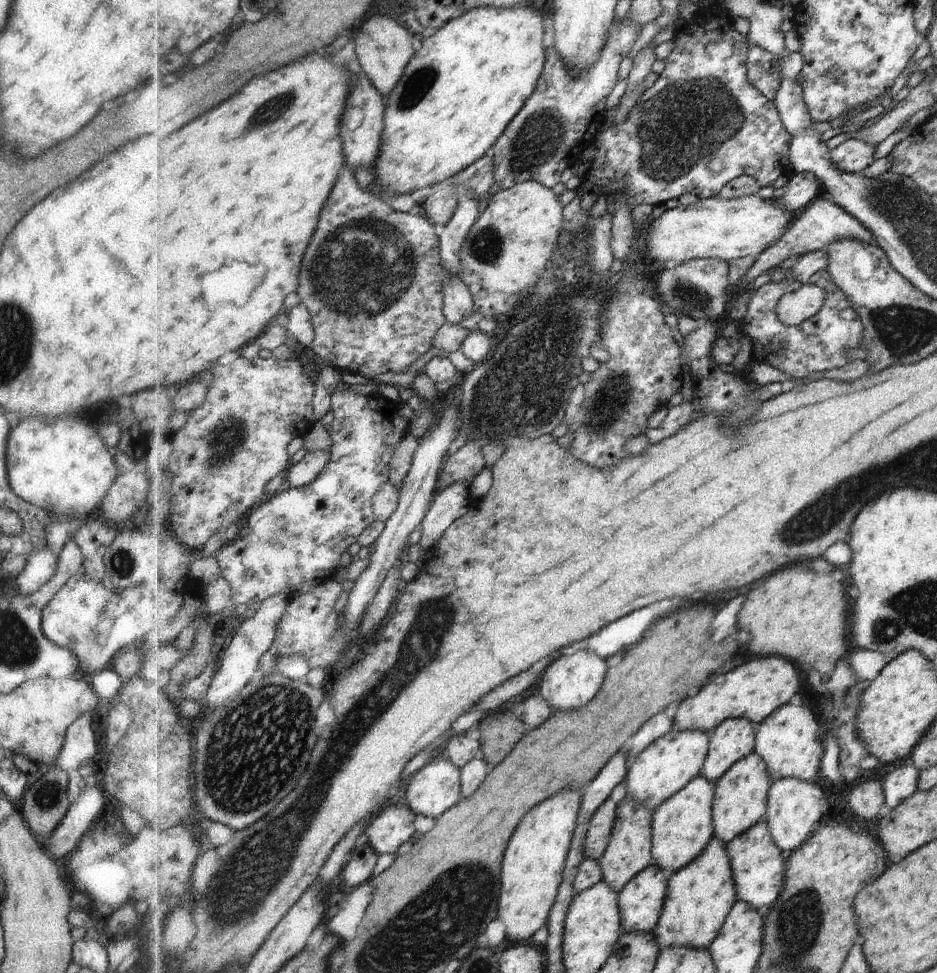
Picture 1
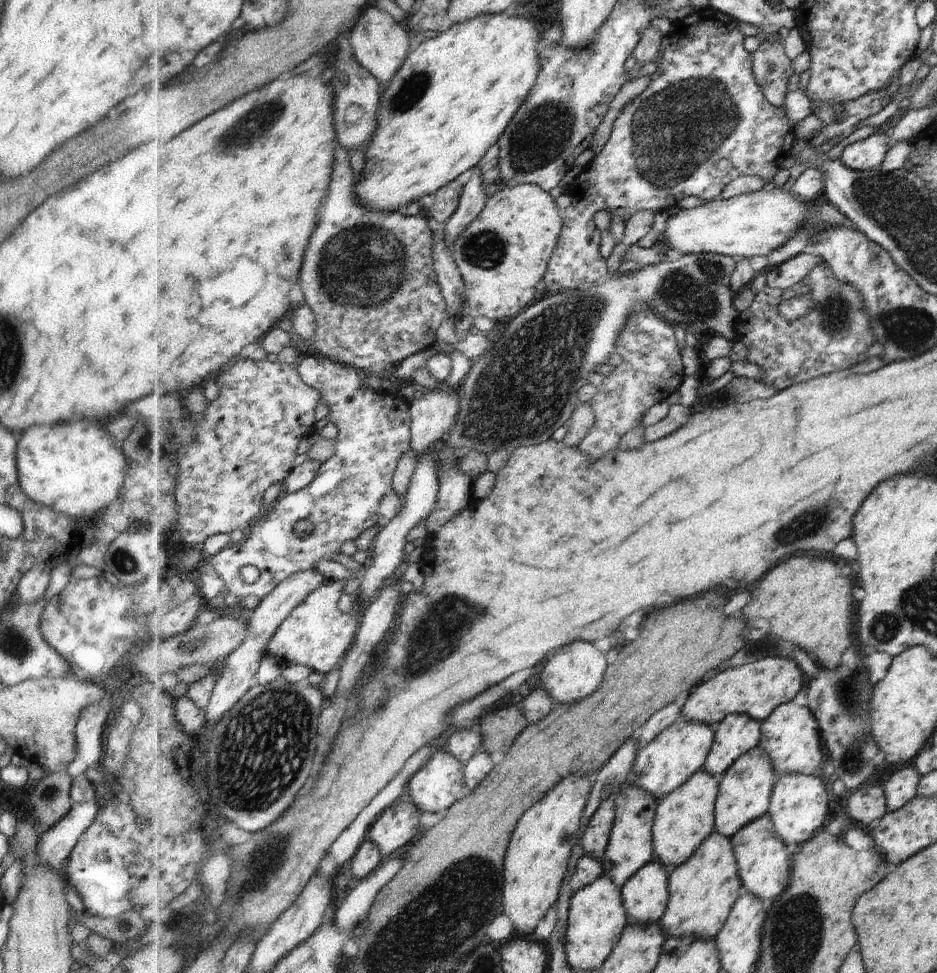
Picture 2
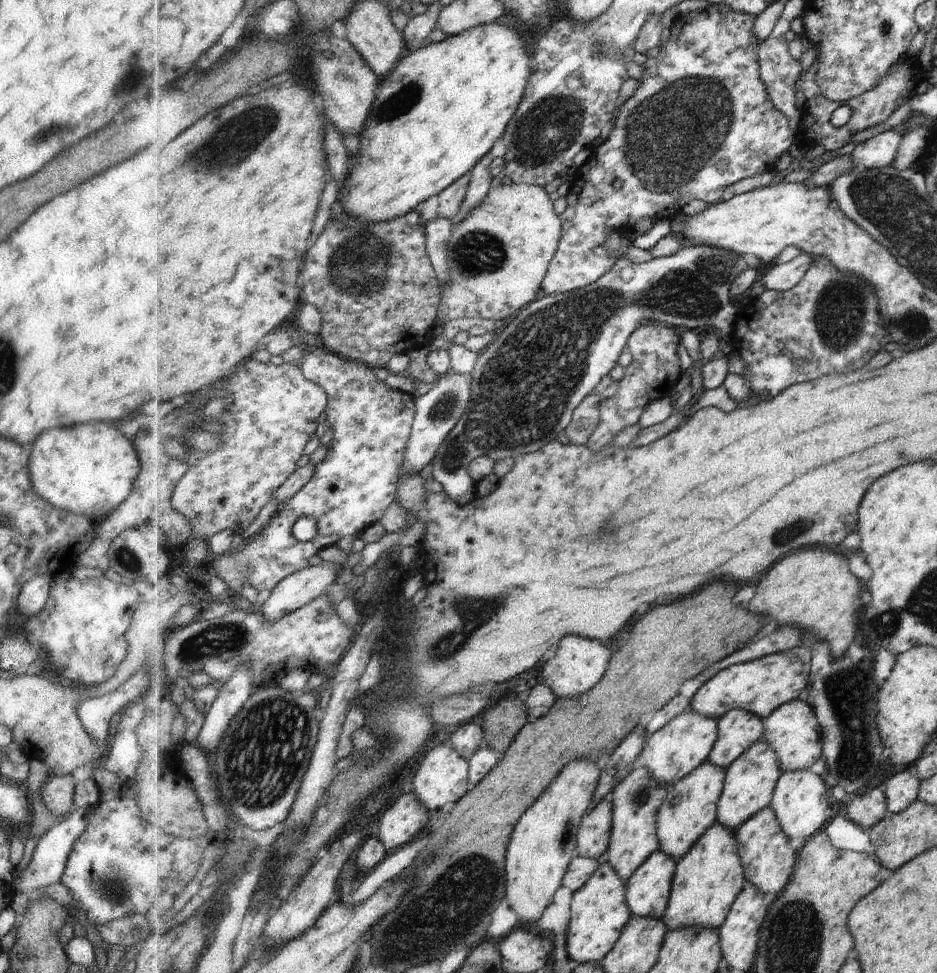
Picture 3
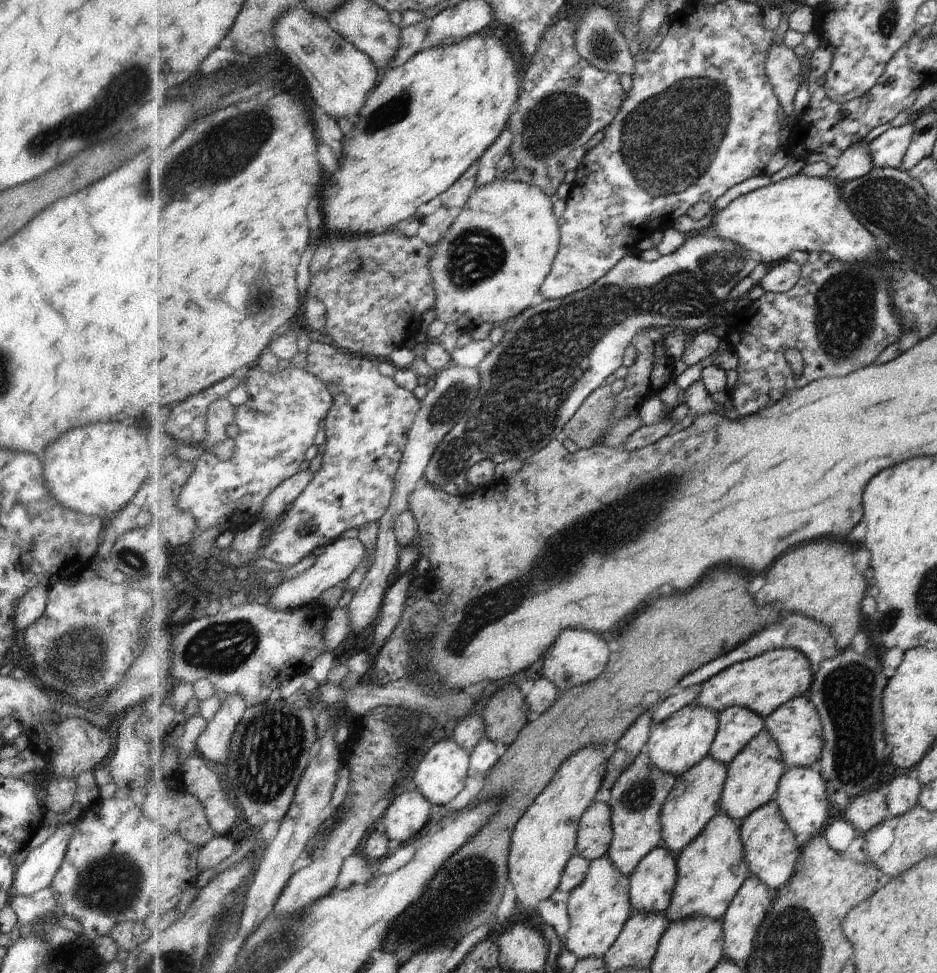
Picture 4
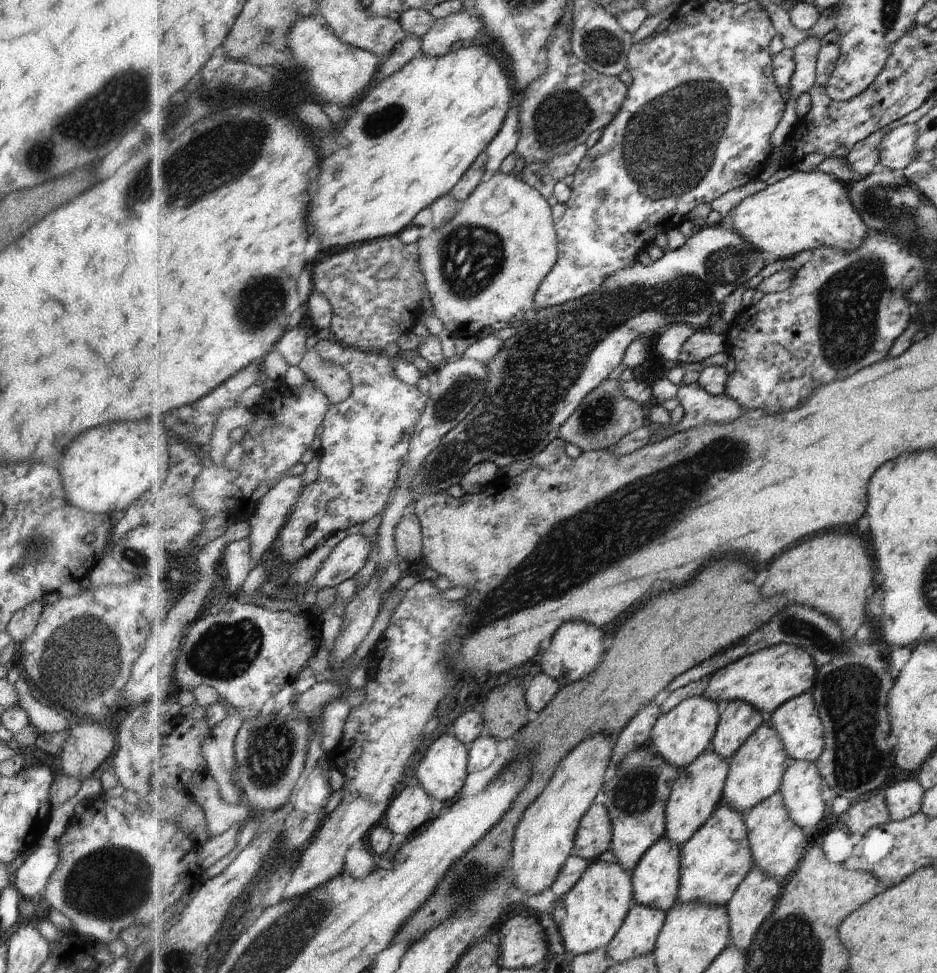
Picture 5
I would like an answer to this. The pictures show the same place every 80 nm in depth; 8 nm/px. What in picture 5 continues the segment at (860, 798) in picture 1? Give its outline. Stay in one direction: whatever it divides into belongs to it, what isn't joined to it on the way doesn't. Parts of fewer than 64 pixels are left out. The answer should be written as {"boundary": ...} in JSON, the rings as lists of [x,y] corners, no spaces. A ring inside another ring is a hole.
{"boundary":[[[882,792],[858,800],[841,818],[841,824],[863,838],[873,827],[880,827],[892,821],[890,810]]]}

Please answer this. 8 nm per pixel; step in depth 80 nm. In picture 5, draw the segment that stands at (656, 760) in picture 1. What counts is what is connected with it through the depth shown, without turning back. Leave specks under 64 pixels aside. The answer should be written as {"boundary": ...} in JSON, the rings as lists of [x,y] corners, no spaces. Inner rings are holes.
{"boundary":[[[705,695],[687,698],[679,706],[658,718],[648,744],[654,752],[663,755],[670,763],[683,769],[711,748],[723,708],[724,705],[708,699]]]}

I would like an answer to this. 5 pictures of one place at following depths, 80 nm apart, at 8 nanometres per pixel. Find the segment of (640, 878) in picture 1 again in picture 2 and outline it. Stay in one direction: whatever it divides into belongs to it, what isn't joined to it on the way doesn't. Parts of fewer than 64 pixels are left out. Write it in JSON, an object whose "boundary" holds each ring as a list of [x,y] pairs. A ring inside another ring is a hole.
{"boundary":[[[653,859],[625,883],[622,895],[629,923],[659,923],[670,903],[671,866]]]}

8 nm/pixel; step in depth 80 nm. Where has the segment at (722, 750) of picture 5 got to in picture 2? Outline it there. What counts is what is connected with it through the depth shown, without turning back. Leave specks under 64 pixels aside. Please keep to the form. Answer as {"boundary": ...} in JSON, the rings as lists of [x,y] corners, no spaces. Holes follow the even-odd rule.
{"boundary":[[[730,714],[714,727],[715,742],[706,760],[712,775],[722,776],[743,754],[760,746],[762,722],[748,714]]]}

